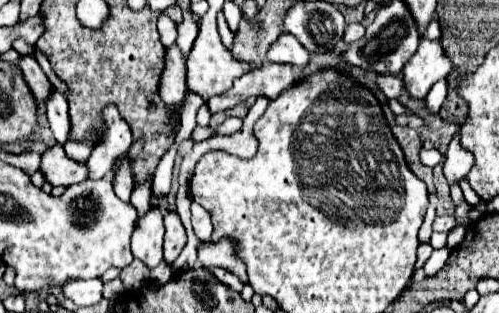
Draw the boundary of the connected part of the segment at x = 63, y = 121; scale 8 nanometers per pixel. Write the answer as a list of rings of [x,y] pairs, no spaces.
[[[57,90],[47,100],[47,118],[49,118],[55,140],[59,144],[65,144],[69,140],[69,130],[71,130],[69,104],[67,104],[65,96],[61,92],[57,92]]]

